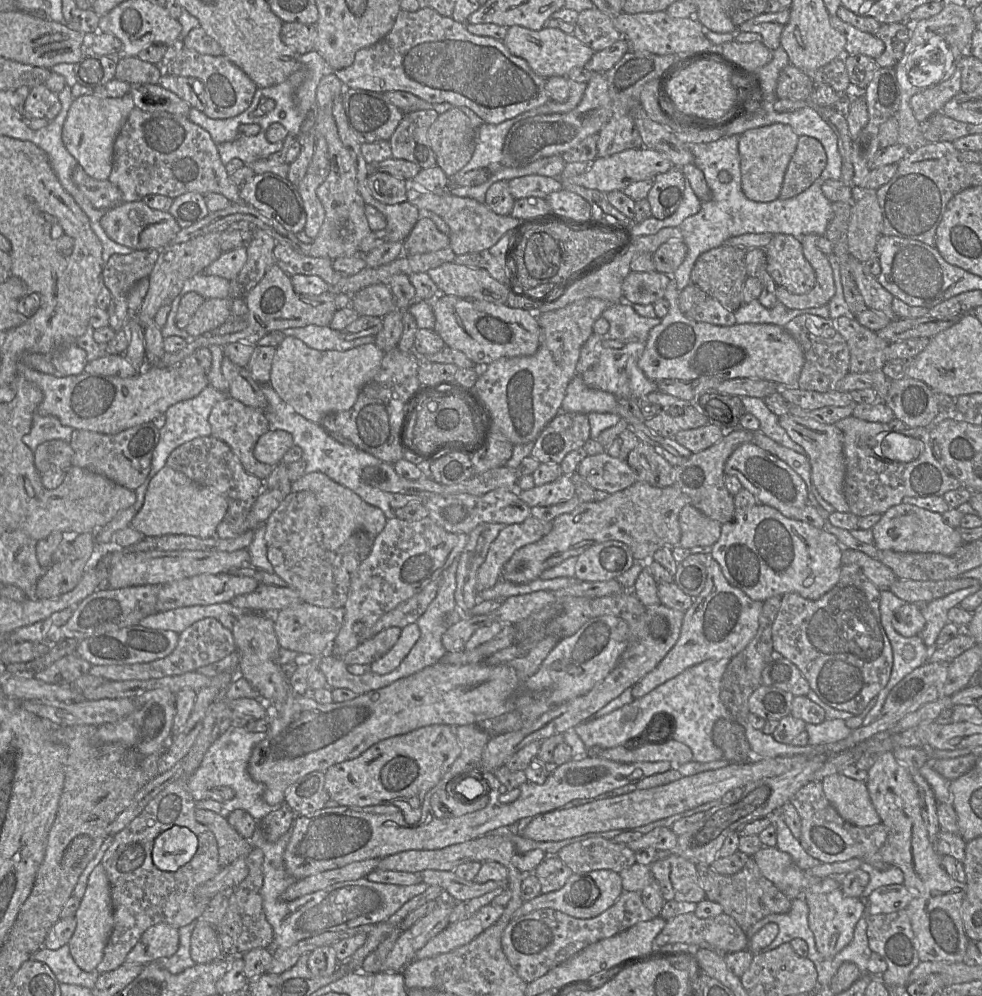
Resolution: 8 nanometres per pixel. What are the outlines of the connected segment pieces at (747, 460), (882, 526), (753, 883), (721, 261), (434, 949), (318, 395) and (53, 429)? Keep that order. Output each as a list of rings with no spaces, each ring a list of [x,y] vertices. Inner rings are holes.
[[[753,442],[744,443],[734,450],[725,463],[724,472],[736,476],[758,503],[773,507],[788,518],[793,518],[794,514],[808,504],[804,480],[786,462]]]
[[[903,502],[883,513],[872,527],[872,532],[877,549],[900,553],[953,555],[964,544],[958,529],[945,524],[940,513]]]
[[[752,857],[738,873],[731,876],[718,874],[704,864],[696,865],[696,870],[706,899],[718,903],[723,908],[723,912],[731,916],[745,933],[764,917],[771,914],[785,914],[791,908],[791,900],[761,874]]]
[[[722,245],[701,254],[691,270],[691,283],[709,297],[717,299],[727,310],[735,312],[743,304],[742,289],[746,280],[746,251],[740,247]]]
[[[486,905],[466,920],[448,924],[415,954],[415,960],[432,958],[459,948],[479,936],[503,914],[504,907]]]
[[[287,336],[276,348],[270,385],[298,414],[321,424],[328,414],[352,408],[363,386],[378,373],[383,356],[384,352],[375,343],[346,351],[320,351],[310,348],[298,338]]]
[[[35,411],[31,429],[22,440],[34,452],[38,445],[46,441],[60,439],[70,442],[73,430],[72,427],[63,425],[57,417],[42,416]]]

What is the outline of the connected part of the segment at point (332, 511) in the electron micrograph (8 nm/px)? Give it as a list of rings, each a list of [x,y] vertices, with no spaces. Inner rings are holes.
[[[322,472],[305,474],[291,484],[291,492],[305,490],[312,492],[320,505],[319,527],[322,543],[329,551],[337,550],[356,531],[366,531],[377,536],[387,523],[387,518],[380,508],[366,503],[352,490],[333,481]]]

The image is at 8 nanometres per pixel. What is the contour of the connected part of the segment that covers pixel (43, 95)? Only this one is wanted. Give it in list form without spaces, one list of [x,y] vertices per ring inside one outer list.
[[[42,84],[30,89],[24,102],[23,116],[25,119],[45,118],[54,119],[61,110],[58,93],[52,92]]]

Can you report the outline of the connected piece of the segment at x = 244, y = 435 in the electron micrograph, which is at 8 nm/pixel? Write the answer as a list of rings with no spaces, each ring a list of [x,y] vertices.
[[[227,396],[213,407],[209,415],[209,423],[211,435],[229,445],[246,472],[263,481],[268,478],[273,467],[254,457],[254,447],[259,437],[269,430],[269,422],[264,411],[244,405],[235,398]]]

